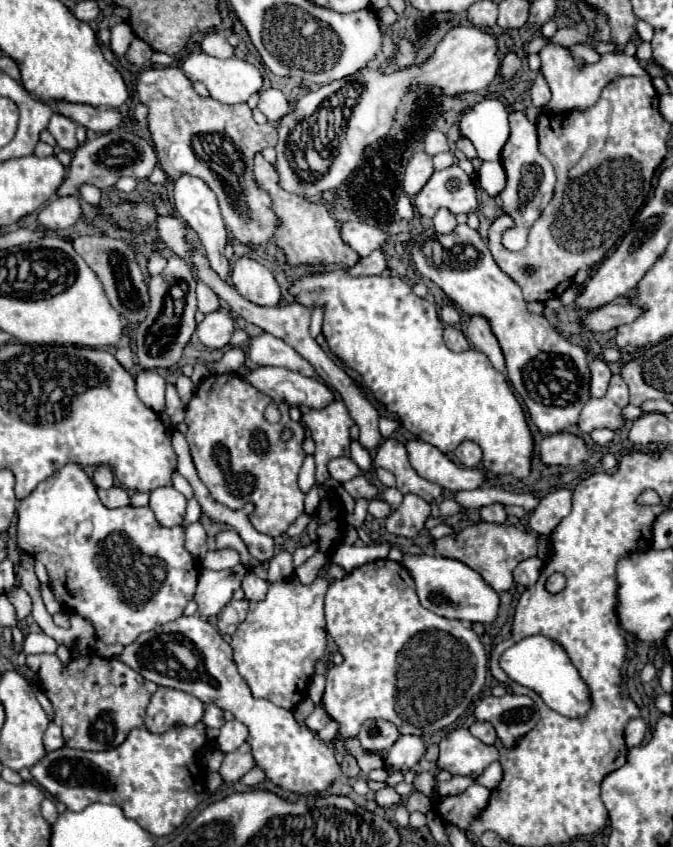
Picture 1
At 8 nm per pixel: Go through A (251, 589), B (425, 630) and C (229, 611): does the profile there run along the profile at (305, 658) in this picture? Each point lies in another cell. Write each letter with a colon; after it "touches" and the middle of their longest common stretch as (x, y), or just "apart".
A: touches (263, 597)
B: touches (323, 606)
C: touches (243, 619)

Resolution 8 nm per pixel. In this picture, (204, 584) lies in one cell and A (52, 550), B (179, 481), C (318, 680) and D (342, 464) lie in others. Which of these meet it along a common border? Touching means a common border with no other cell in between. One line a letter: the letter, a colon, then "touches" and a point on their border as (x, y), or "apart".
A: touches (197, 583)
B: apart
C: apart
D: apart

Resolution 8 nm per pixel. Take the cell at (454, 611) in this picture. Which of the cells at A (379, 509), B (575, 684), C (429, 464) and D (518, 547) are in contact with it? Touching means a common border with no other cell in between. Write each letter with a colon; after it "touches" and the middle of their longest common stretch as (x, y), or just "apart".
A: apart
B: apart
C: apart
D: touches (472, 569)

